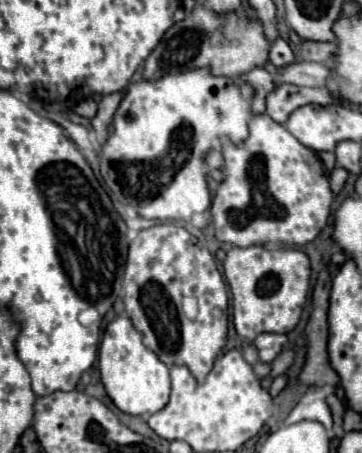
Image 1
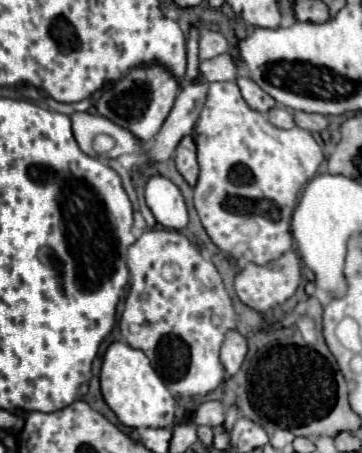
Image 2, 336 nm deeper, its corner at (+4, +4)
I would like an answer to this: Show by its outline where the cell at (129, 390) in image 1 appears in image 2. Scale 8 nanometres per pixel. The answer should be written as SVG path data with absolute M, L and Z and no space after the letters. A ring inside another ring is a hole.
M112 342L102 360L102 396L118 420L130 428L164 428L174 424L176 400L150 366L148 356L126 342Z

